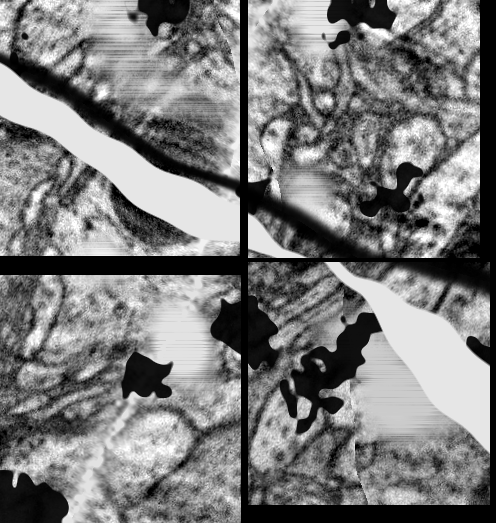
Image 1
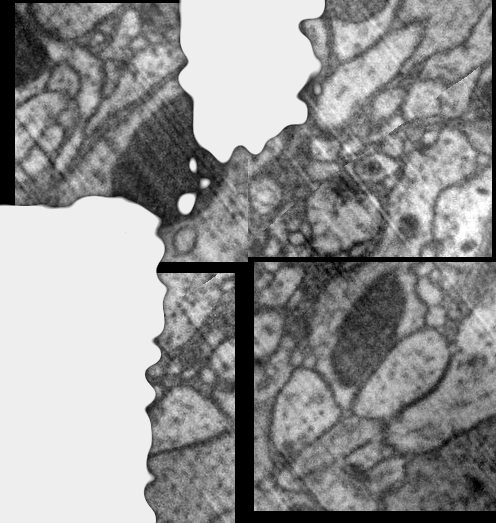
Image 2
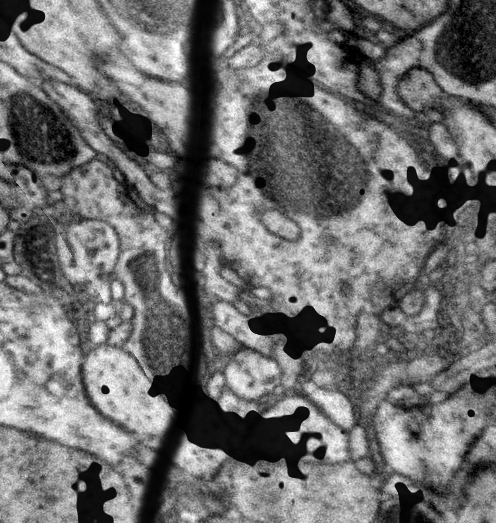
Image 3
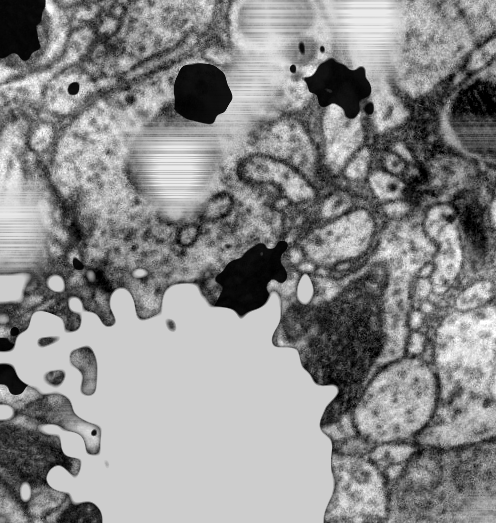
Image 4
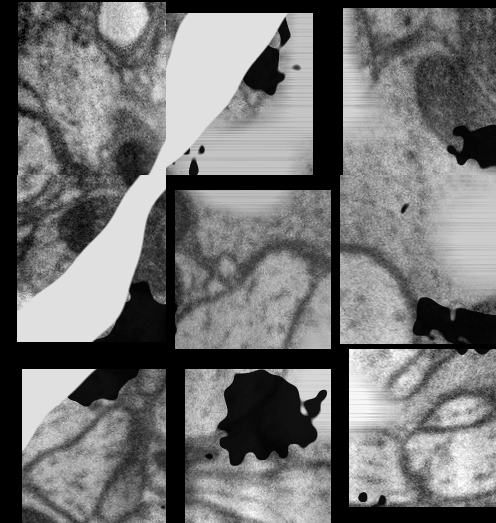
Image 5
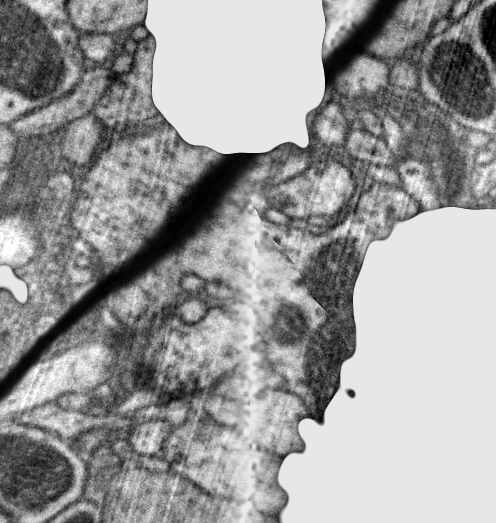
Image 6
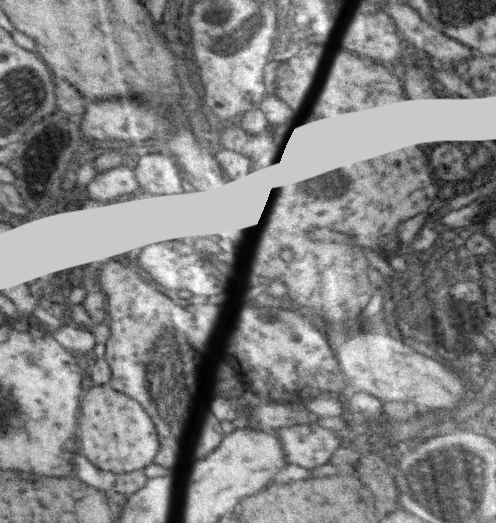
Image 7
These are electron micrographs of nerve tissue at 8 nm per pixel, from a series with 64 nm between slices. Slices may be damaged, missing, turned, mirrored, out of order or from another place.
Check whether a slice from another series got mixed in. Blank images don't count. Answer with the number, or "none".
5

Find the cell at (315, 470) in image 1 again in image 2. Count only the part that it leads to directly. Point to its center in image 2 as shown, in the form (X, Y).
(353, 432)

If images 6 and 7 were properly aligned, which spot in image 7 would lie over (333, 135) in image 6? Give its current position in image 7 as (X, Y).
(155, 173)

